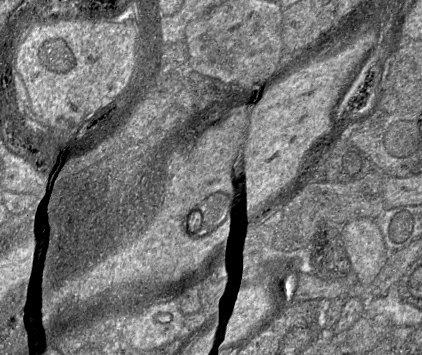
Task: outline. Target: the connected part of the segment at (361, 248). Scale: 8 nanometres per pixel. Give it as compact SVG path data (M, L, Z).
M372 218L351 220L340 227L340 237L358 282L370 286L389 257L377 222Z

